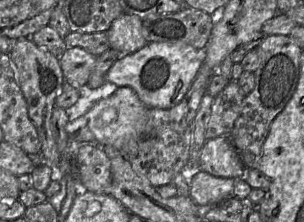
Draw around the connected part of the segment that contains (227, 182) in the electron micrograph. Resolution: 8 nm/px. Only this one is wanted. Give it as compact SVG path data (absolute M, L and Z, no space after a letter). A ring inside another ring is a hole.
M201 169L192 177L190 197L198 206L212 206L233 196L236 179L215 177Z

